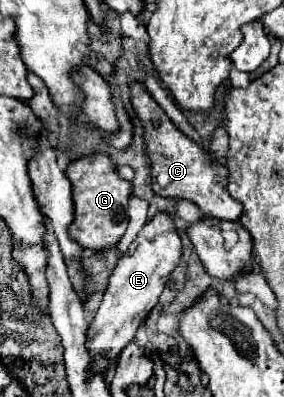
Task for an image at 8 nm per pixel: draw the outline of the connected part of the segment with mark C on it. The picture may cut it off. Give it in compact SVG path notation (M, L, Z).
M130 81L130 101L134 107L136 117L140 119L144 127L144 145L146 155L150 159L152 169L152 189L160 197L176 197L176 199L188 199L194 205L200 207L202 213L236 221L242 213L242 207L230 197L226 189L226 169L224 165L216 165L216 161L206 159L206 149L190 141L182 131L176 129L176 125L170 121L170 117L164 113L164 109L150 97L150 93L142 87L140 81Z

